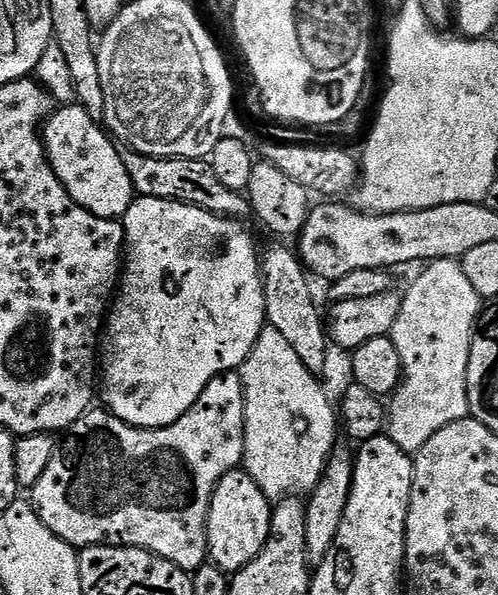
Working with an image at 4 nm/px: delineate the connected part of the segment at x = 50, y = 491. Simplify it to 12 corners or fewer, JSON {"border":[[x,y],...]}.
{"border":[[229,370],[149,430],[105,408],[32,487],[75,548],[208,562],[212,492],[243,465]]}

